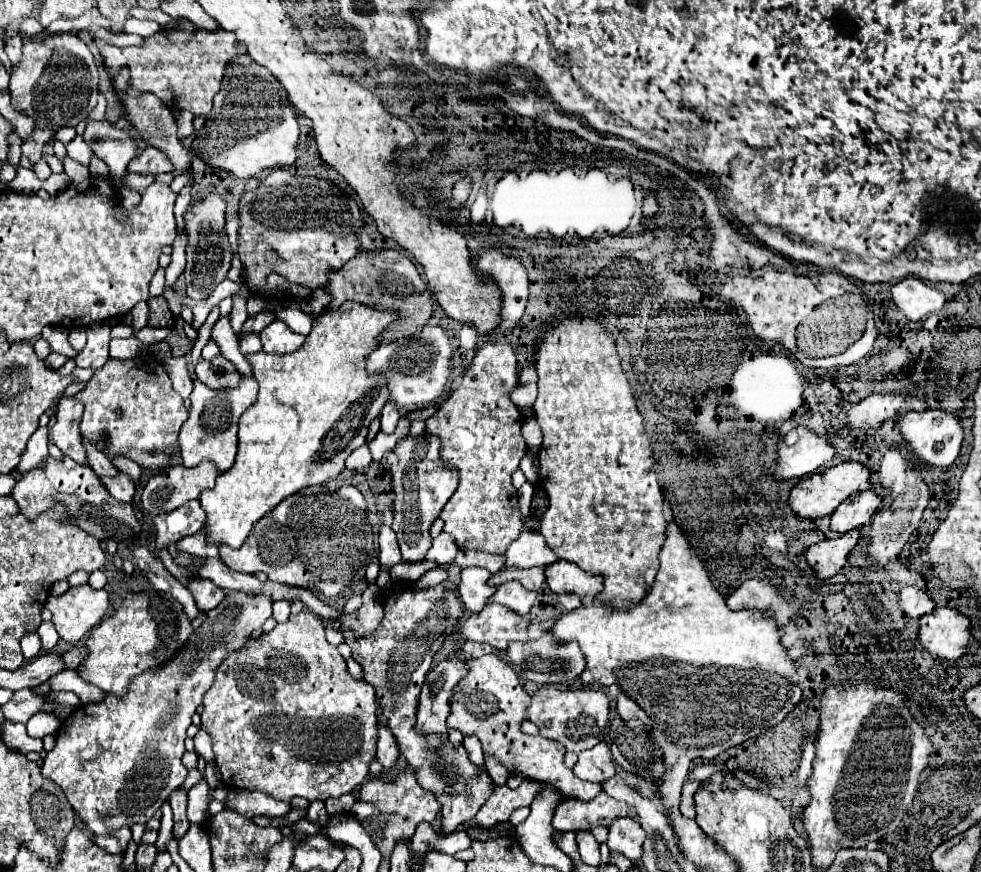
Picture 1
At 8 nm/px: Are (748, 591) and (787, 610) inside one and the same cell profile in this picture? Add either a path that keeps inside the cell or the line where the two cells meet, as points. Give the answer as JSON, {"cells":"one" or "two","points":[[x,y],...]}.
{"cells":"one","points":[[779,606]]}

